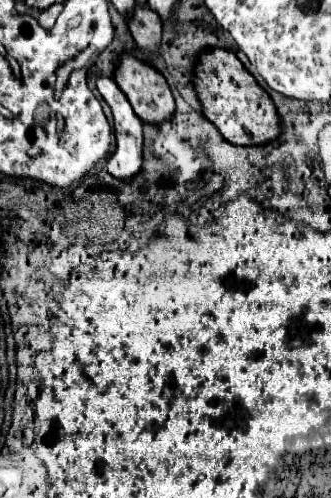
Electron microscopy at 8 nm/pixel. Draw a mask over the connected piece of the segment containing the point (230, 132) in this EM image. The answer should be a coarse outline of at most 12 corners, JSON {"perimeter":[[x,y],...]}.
{"perimeter":[[225,49],[201,53],[205,117],[233,145],[281,135],[273,99]]}

